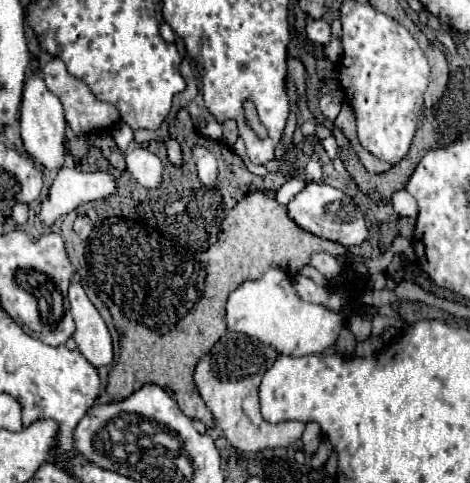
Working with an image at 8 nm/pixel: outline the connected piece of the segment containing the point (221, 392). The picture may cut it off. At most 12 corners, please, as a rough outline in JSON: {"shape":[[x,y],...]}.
{"shape":[[227,332],[195,386],[237,452],[295,446],[303,422],[269,424],[259,382],[277,350]]}

